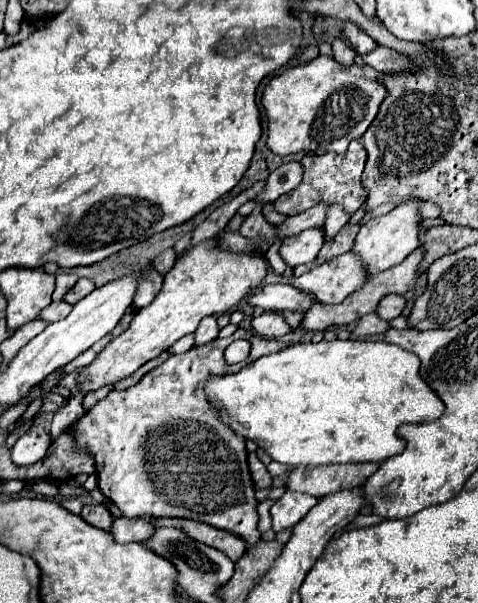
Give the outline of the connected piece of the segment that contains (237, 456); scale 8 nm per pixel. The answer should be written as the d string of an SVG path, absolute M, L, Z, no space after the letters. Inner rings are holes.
M239 328L229 338L217 338L209 344L193 346L185 354L169 356L169 360L147 372L135 386L123 392L111 392L103 402L99 402L91 412L87 412L73 424L77 446L89 450L95 458L97 476L101 476L101 492L123 512L123 516L189 518L221 530L229 530L241 536L247 544L255 544L261 538L261 532L257 530L257 500L255 486L247 468L245 440L233 434L223 422L219 422L215 408L203 394L203 386L211 376L231 374L241 368L241 362L227 364L223 356L225 348L239 338L251 340L251 354L245 360L247 364L265 354L279 352L287 346L285 342L259 338L257 334L249 334L247 330Z

